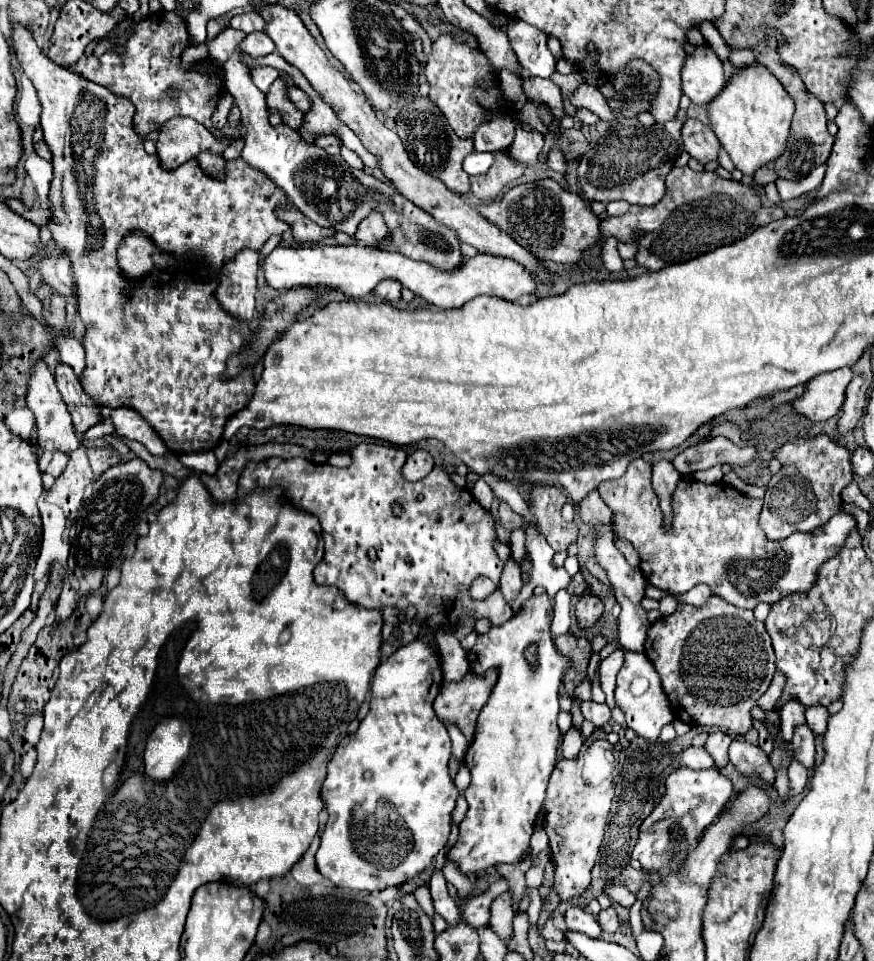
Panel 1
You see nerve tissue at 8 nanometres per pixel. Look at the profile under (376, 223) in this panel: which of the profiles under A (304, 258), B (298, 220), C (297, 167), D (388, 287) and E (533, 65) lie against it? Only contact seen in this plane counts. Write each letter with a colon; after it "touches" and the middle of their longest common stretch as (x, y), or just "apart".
A: touches (366, 245)
B: apart
C: touches (368, 214)
D: apart
E: apart

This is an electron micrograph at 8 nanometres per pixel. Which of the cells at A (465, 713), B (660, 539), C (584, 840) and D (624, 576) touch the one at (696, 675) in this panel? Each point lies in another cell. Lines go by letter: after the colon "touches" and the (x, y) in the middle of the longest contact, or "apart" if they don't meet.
A: apart
B: touches (731, 603)
C: apart
D: touches (645, 637)

